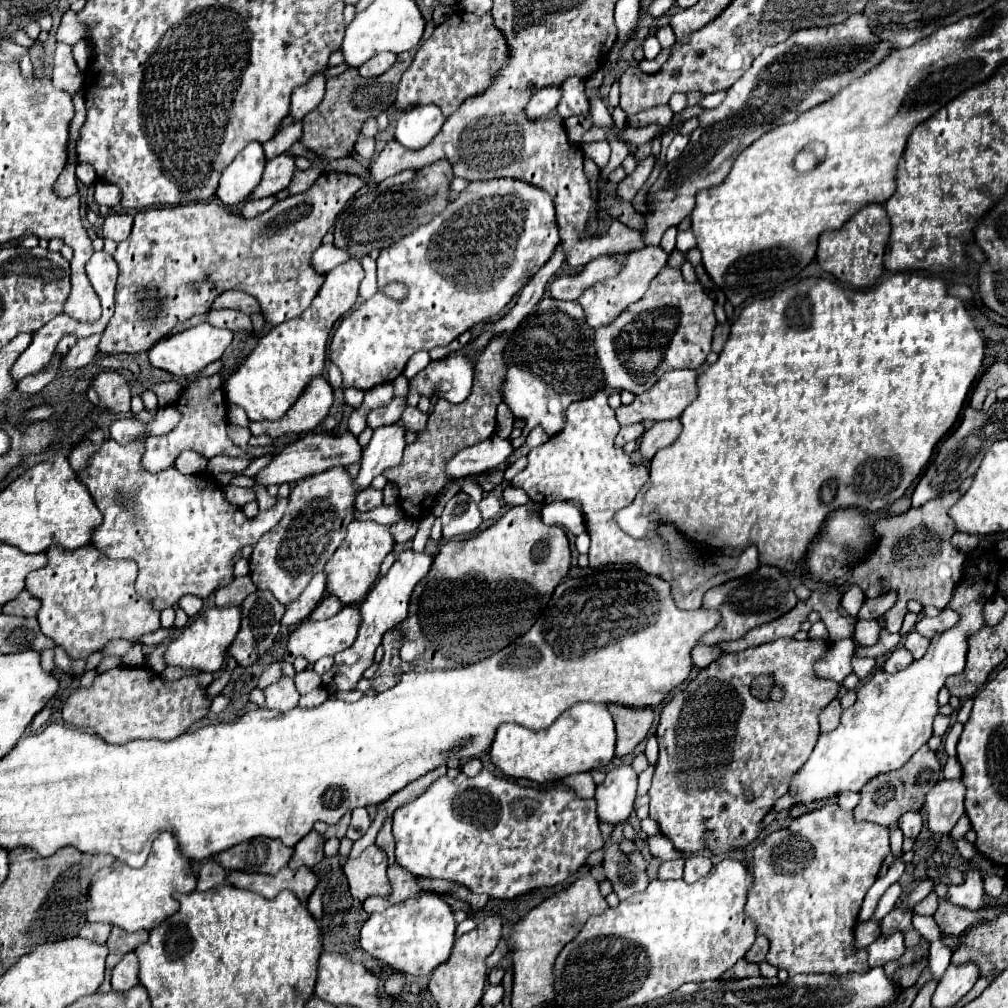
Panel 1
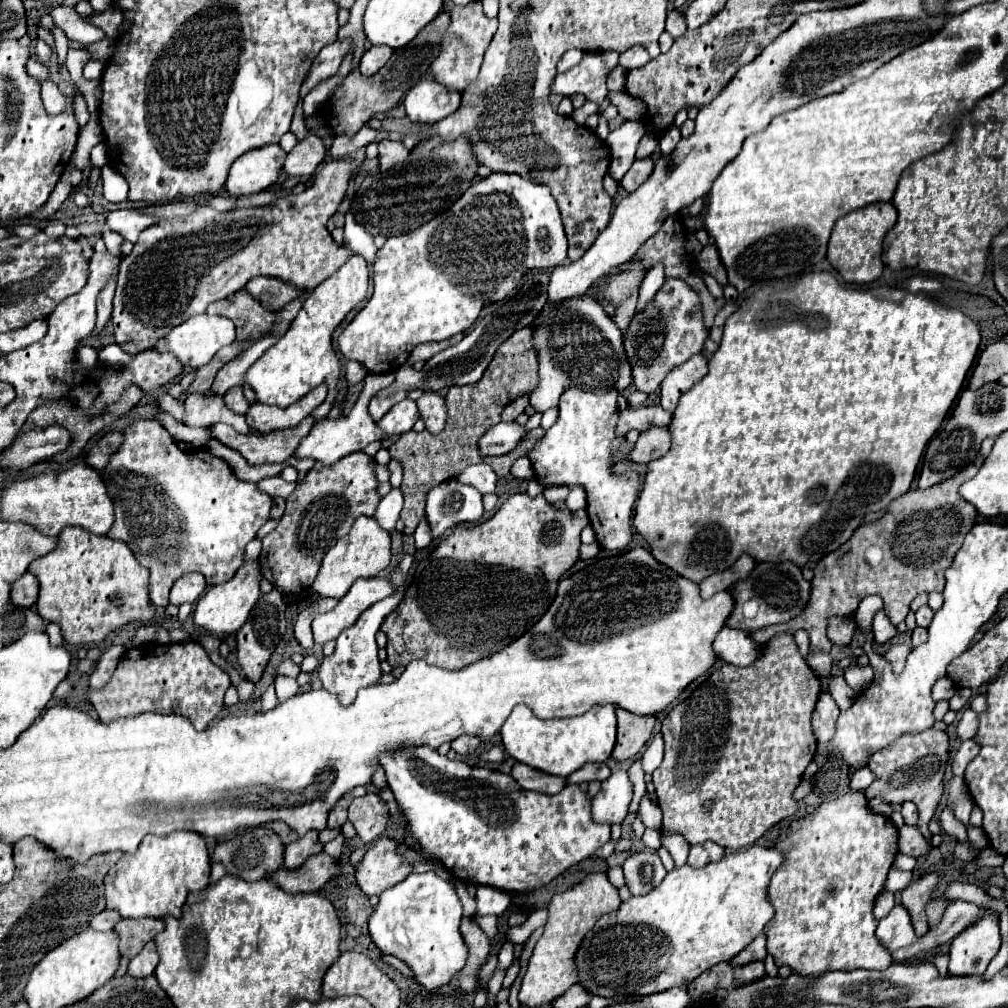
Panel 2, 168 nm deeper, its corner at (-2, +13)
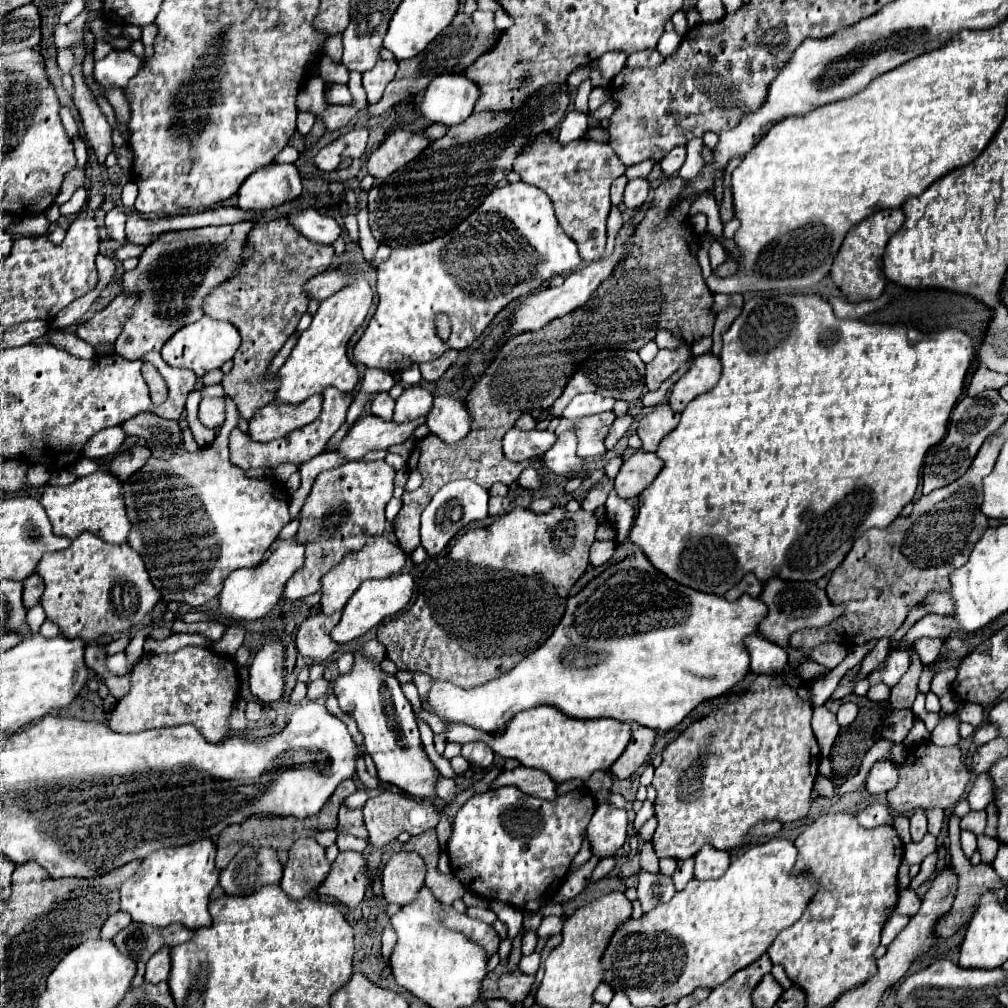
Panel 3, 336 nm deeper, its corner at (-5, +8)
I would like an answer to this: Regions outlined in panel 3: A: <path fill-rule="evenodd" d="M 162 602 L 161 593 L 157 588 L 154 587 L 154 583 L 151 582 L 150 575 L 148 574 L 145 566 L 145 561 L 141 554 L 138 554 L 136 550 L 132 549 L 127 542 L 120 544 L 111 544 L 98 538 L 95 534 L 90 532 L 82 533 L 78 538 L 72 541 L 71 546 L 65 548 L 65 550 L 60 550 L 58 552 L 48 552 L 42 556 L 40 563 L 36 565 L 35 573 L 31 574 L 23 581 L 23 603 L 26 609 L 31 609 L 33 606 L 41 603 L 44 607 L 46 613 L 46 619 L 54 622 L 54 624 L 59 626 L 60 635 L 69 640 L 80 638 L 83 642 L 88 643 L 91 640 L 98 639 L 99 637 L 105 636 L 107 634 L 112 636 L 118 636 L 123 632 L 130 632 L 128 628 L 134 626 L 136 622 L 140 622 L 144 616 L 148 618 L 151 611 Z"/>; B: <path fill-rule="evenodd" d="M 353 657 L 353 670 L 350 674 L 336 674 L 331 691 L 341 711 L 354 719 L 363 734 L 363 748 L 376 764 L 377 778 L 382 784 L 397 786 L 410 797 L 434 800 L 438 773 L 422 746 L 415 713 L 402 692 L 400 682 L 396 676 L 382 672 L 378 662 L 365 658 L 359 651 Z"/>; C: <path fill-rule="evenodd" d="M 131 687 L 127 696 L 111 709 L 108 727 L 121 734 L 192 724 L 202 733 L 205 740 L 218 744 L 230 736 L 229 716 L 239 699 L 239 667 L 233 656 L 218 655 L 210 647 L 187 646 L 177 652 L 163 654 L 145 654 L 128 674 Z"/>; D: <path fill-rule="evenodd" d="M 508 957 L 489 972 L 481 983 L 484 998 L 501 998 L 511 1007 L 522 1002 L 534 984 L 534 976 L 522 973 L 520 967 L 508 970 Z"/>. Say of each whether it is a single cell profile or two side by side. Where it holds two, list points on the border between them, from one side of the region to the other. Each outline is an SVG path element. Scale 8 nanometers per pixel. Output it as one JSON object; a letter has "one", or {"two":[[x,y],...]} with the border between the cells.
{"A":{"two":[[35,573],[44,584],[41,602]]},"B":"one","C":"one","D":"one"}

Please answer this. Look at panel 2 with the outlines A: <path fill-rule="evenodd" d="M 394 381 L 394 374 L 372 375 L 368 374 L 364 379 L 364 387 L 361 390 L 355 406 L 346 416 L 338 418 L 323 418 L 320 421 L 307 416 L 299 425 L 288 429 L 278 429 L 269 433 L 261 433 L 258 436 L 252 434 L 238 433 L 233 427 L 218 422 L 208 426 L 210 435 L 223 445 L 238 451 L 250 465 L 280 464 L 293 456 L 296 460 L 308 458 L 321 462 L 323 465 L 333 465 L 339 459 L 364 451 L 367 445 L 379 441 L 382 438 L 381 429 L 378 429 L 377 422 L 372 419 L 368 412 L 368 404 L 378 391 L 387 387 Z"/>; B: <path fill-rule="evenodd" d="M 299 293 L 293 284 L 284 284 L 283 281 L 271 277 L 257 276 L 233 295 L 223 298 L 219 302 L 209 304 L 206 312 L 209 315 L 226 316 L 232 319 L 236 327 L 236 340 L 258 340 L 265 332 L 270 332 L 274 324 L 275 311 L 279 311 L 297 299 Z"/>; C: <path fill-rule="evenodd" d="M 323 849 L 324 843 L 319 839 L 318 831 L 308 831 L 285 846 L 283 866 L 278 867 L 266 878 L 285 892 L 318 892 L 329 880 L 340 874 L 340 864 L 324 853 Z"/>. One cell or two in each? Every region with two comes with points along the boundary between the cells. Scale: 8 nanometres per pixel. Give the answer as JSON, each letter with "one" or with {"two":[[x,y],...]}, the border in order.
{"A":{"two":[[316,420],[308,433],[296,444],[292,455]]},"B":{"two":[[243,290],[248,292],[262,306],[273,312]]},"C":{"two":[[322,852],[311,854],[295,868],[283,866]]}}

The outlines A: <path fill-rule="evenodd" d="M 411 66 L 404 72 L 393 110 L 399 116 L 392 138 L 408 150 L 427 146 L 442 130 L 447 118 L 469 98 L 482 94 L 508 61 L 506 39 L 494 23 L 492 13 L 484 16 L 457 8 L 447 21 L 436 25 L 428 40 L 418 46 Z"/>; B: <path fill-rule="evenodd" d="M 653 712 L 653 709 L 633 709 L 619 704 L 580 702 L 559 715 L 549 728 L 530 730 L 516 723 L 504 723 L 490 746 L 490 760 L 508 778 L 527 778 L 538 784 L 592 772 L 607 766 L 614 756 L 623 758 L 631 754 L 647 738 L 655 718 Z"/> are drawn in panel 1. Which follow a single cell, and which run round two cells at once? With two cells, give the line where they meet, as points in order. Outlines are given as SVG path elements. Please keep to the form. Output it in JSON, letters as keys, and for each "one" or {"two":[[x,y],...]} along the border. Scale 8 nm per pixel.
{"A":{"two":[[398,113],[402,109],[407,109],[411,106],[433,103],[448,116]]},"B":{"two":[[607,705],[606,707],[615,726],[614,755]]}}

